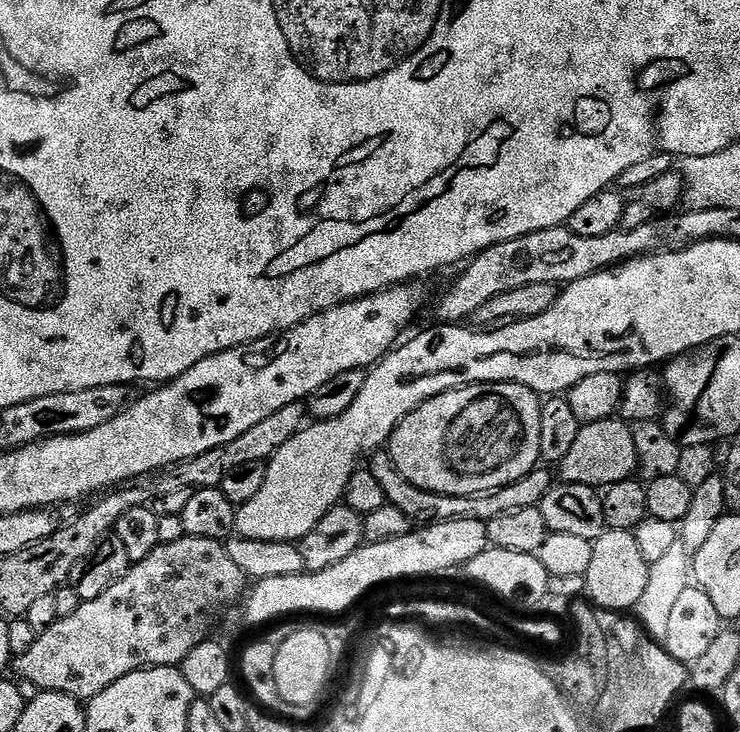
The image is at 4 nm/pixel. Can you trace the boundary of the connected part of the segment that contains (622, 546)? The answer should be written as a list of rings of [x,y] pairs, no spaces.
[[[608,528],[592,541],[590,570],[586,577],[586,596],[597,608],[623,613],[624,608],[635,609],[638,598],[646,591],[649,565],[638,551],[635,531]]]

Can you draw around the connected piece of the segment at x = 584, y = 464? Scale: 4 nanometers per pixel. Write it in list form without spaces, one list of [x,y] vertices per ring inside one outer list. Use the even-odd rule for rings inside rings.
[[[619,418],[583,425],[570,454],[566,454],[566,458],[558,466],[558,476],[563,483],[589,484],[595,489],[633,479],[637,472],[638,457],[632,429]]]

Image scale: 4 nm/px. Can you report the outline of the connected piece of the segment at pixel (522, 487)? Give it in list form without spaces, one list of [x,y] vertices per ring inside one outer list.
[[[387,450],[373,452],[370,457],[370,470],[374,478],[378,478],[382,488],[386,490],[386,498],[389,504],[398,506],[416,526],[441,524],[442,522],[454,522],[455,520],[483,520],[485,522],[498,518],[498,514],[506,514],[523,508],[534,508],[540,505],[542,498],[554,487],[554,476],[547,467],[537,466],[530,474],[518,478],[510,488],[497,488],[494,492],[479,492],[477,496],[451,496],[450,494],[438,494],[430,490],[422,490],[394,466],[392,455]]]

